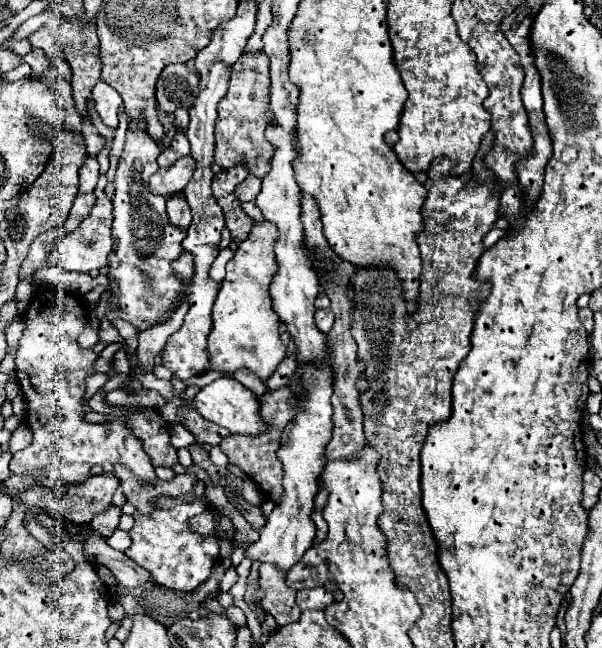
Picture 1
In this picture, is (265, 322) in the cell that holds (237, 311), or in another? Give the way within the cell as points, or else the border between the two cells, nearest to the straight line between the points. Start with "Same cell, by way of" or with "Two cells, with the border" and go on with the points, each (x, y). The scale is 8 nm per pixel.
Same cell, by way of (251, 316)

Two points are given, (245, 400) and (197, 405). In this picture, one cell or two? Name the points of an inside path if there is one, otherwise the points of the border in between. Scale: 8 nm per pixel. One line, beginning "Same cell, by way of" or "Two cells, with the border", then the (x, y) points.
Same cell, by way of (229, 394), (209, 407)

